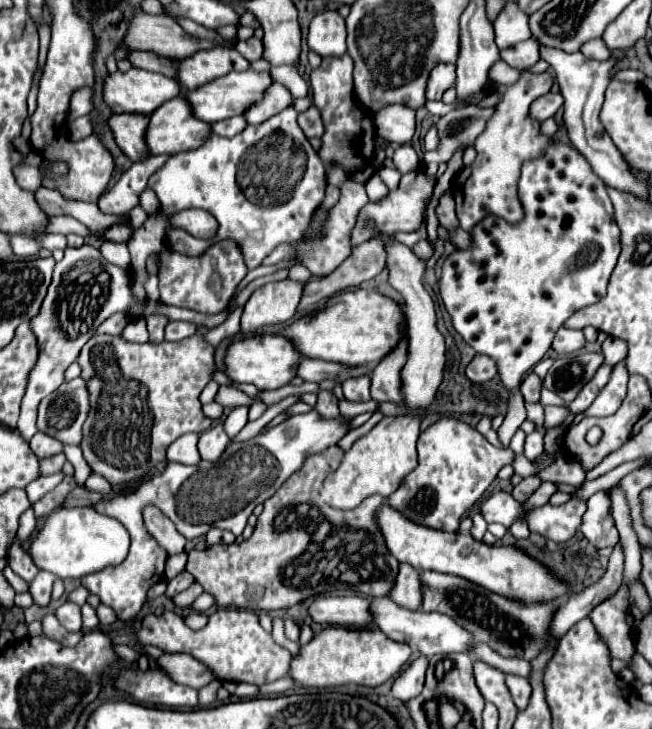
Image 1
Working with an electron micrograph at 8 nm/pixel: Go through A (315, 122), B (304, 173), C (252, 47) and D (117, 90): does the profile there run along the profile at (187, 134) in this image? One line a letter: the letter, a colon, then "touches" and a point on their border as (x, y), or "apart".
A: apart
B: touches (193, 149)
C: apart
D: touches (164, 102)

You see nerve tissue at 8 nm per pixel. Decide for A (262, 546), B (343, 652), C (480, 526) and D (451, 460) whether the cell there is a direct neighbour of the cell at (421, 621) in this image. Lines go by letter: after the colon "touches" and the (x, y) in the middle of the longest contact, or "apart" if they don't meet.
A: touches (378, 596)
B: touches (392, 638)
C: apart
D: apart

